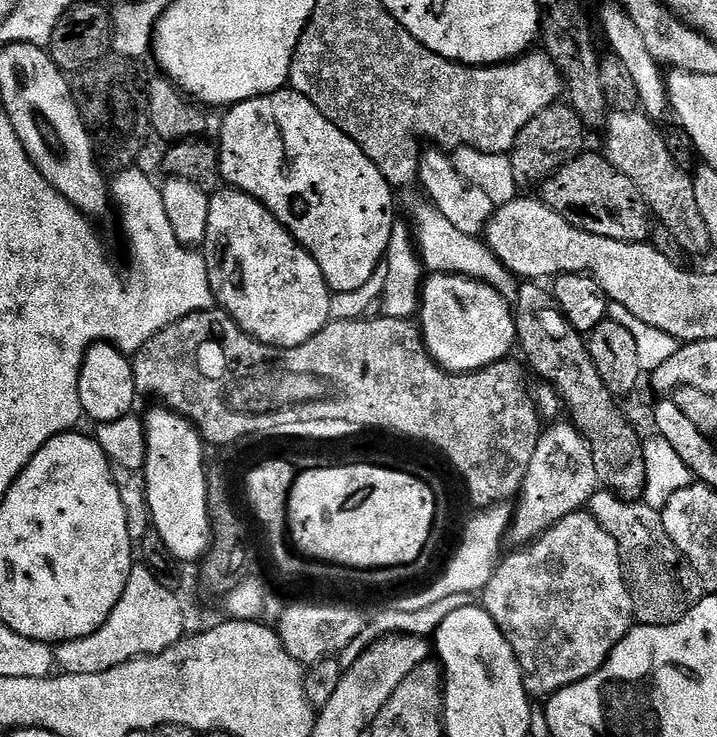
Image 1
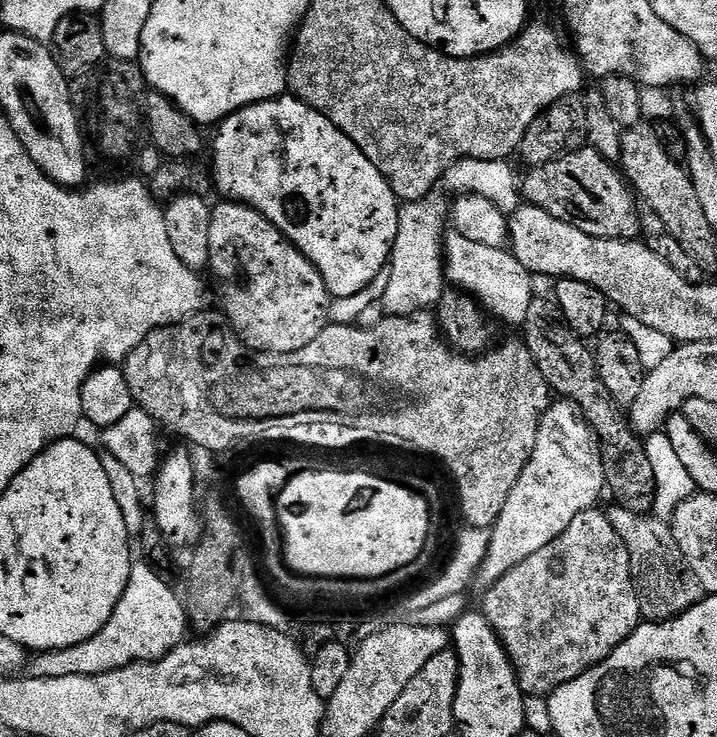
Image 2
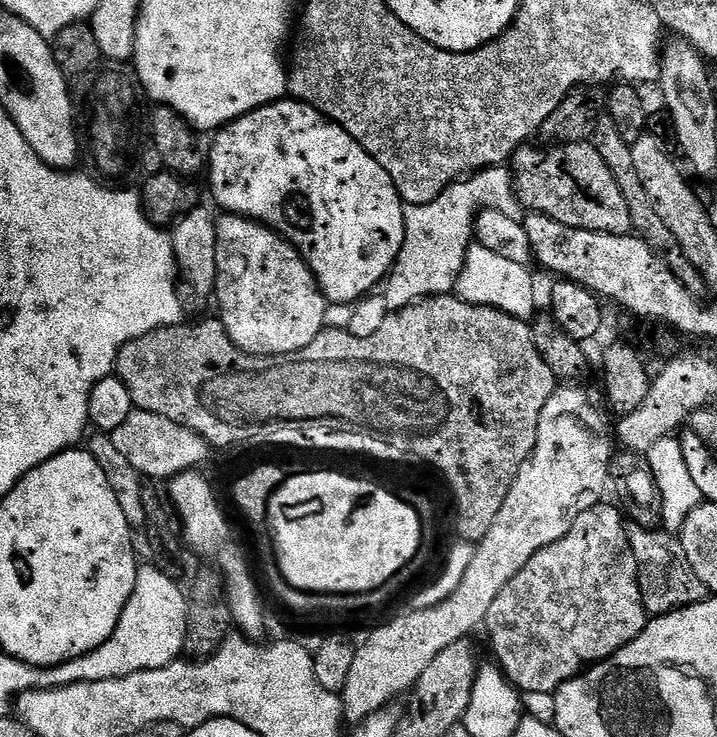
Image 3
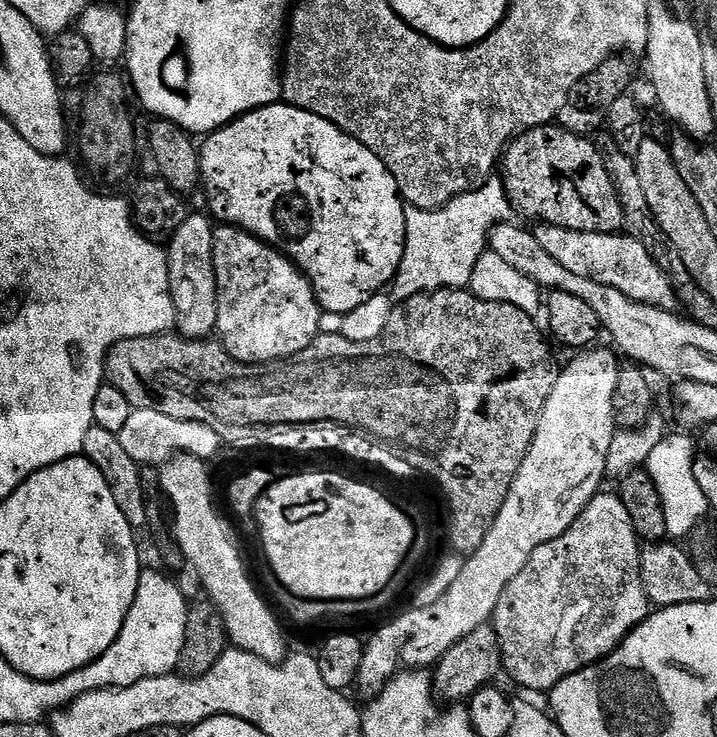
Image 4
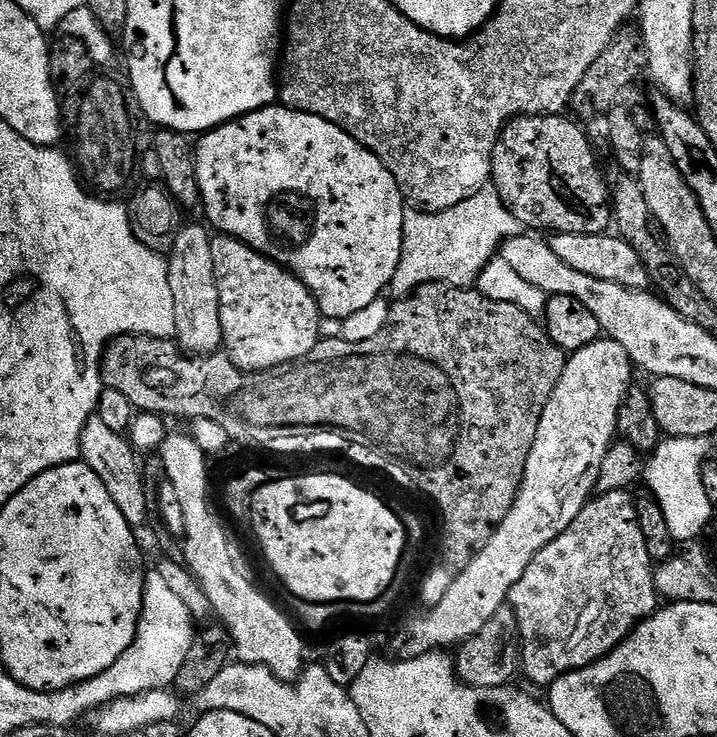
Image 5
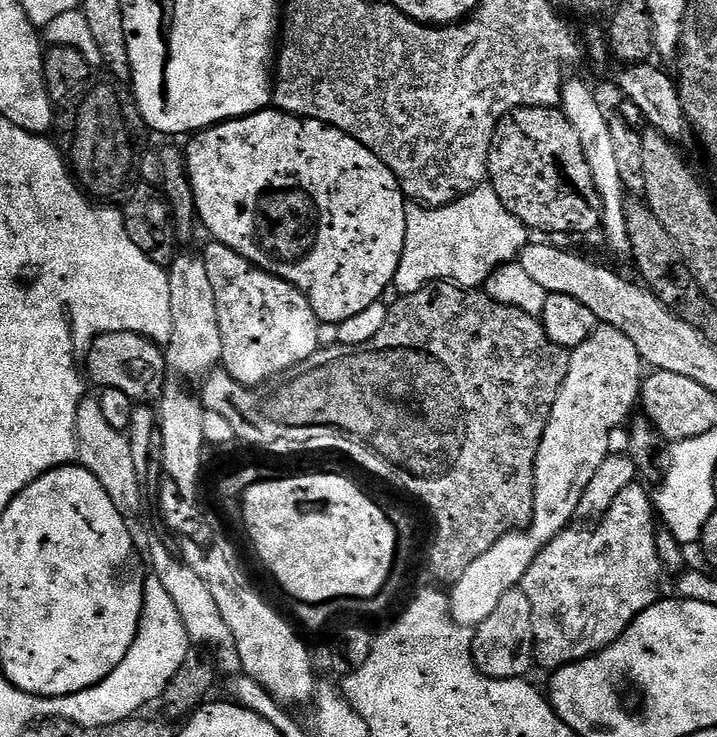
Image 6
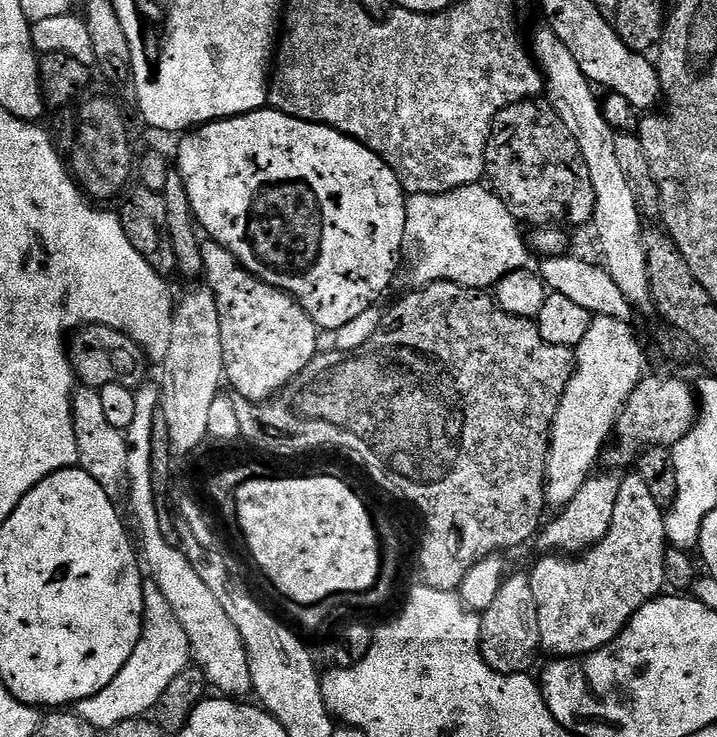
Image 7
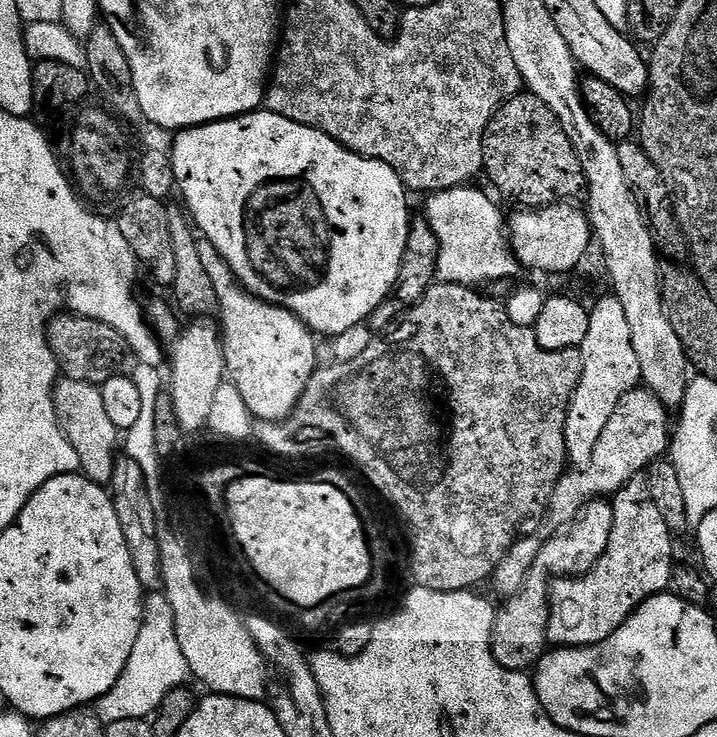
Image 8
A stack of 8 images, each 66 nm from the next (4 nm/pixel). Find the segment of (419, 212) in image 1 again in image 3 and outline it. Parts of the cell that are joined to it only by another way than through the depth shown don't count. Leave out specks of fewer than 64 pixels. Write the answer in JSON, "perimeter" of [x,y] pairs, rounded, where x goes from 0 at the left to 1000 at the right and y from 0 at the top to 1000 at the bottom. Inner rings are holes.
{"perimeter":[[[660,330],[636,379],[633,396],[642,406],[661,415],[683,415],[724,434],[741,436],[749,427],[750,419],[748,419],[748,385],[736,368],[732,360],[710,355],[696,345],[678,339],[678,334]]]}

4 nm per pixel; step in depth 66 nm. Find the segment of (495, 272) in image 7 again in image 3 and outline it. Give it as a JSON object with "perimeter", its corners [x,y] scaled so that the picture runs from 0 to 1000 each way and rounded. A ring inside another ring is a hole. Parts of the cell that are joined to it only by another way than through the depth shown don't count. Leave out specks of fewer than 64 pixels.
{"perimeter":[[[707,227],[671,228],[669,232],[660,233],[657,239],[649,239],[646,244],[632,250],[621,265],[614,266],[605,274],[587,277],[579,284],[586,304],[565,303],[561,339],[555,345],[552,360],[538,376],[538,384],[534,387],[537,391],[533,391],[533,400],[543,421],[565,418],[591,406],[593,402],[618,402],[635,392],[636,379],[644,366],[653,338],[661,330],[660,305],[664,303],[665,293],[676,282],[692,285],[707,293],[724,294],[727,292],[728,278],[720,266],[717,239]]]}

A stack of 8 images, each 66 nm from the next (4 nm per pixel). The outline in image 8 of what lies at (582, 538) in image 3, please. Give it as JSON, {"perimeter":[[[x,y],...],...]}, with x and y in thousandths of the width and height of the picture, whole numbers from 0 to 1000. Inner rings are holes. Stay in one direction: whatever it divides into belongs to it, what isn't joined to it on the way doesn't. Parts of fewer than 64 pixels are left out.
{"perimeter":[[[893,649],[861,668],[852,680],[856,692],[856,719],[845,741],[845,752],[815,782],[784,782],[771,786],[764,805],[764,866],[771,875],[782,879],[816,879],[840,871],[862,855],[886,830],[891,820],[898,820],[908,809],[933,802],[937,792],[937,733],[940,725],[929,714],[929,703],[918,697],[918,687],[907,673],[902,650]]]}

